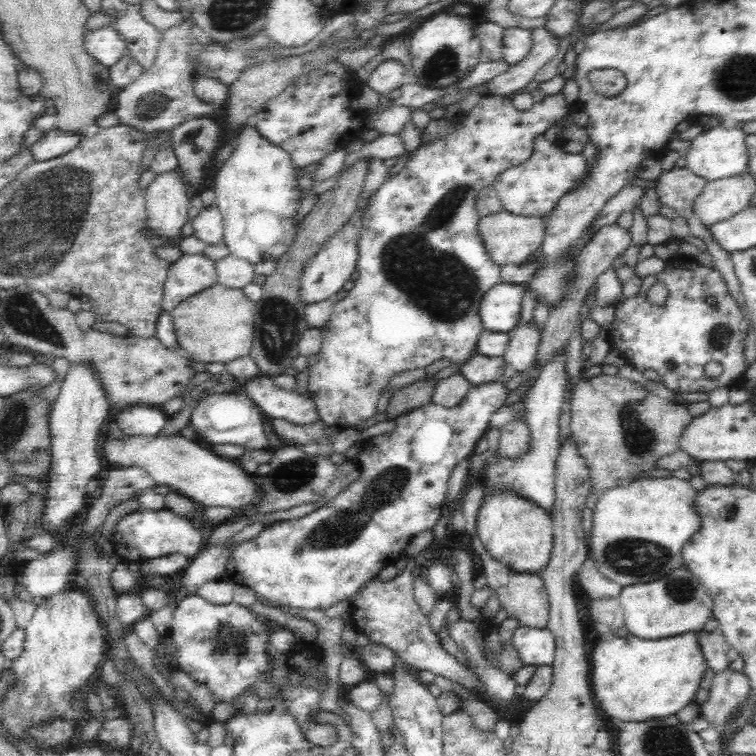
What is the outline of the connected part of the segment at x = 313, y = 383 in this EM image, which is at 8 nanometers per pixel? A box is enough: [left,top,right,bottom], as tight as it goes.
[307,92,573,428]

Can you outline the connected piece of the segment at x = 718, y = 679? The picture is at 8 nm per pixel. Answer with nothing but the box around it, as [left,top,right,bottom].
[699,668,749,730]

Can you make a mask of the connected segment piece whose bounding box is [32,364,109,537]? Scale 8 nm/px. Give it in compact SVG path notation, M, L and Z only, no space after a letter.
M70 364L70 368L62 383L60 393L53 404L49 418L49 433L51 434L51 466L49 468L49 481L45 495L45 505L41 517L36 521L38 532L32 534L36 537L51 530L61 530L68 522L76 517L82 510L82 504L86 503L86 486L94 476L100 476L106 465L100 456L100 436L109 420L109 404L105 397L104 388L98 386L95 379L93 366L87 364Z

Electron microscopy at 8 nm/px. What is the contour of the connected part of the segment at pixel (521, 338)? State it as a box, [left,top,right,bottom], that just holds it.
[502,324,540,372]

